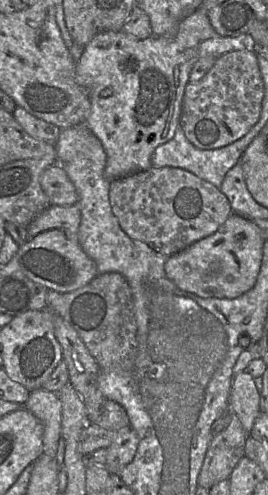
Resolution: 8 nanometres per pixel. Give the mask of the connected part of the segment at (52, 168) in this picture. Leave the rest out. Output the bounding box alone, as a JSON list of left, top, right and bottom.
[41,163,78,205]

